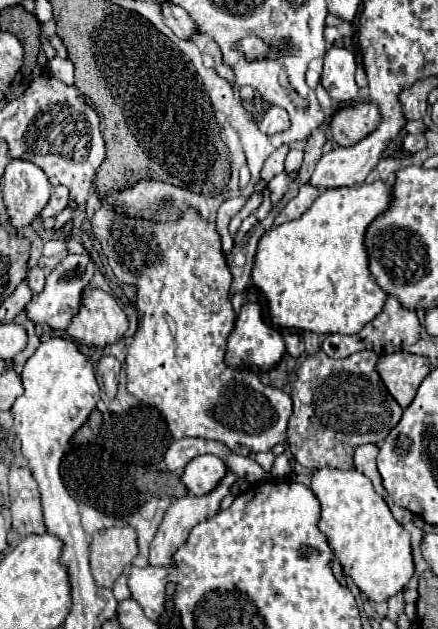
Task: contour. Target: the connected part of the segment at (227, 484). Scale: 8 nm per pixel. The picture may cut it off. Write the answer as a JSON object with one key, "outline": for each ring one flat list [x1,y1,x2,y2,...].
{"outline":[[229,469,229,473,219,481,219,485,215,485,215,489,211,489,211,493,205,493,201,497,195,497,195,495,187,495,187,497,181,497,181,499,175,499,171,503,171,507,167,509,165,517,163,517,163,523,155,535,155,539,151,541,151,553,149,553,149,565,171,565,171,557,173,553,187,541,189,537,189,531,193,525,197,525,199,521,205,521,209,517,213,517,217,511,219,511,219,505,223,501,223,497,229,493,231,485,235,481,235,473]]}

